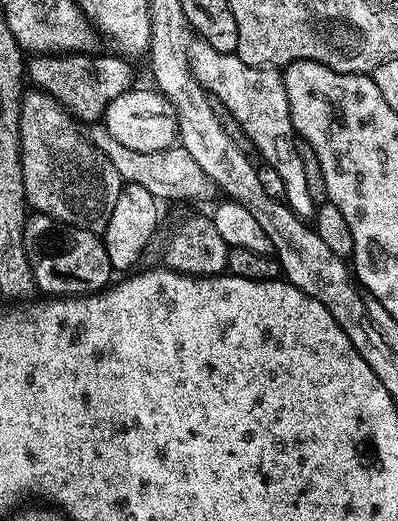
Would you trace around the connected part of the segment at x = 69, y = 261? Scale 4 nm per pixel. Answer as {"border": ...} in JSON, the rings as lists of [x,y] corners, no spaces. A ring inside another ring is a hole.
{"border":[[[35,212],[28,217],[25,224],[25,252],[35,254],[35,285],[40,291],[43,289],[42,293],[47,296],[98,294],[113,278],[109,252],[105,252],[103,239],[96,231],[58,222],[48,214]]]}

